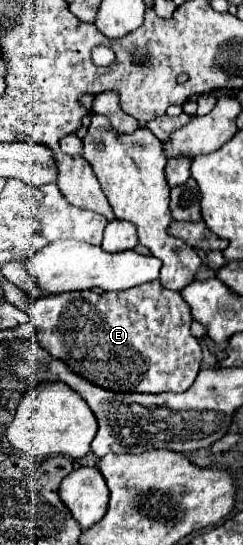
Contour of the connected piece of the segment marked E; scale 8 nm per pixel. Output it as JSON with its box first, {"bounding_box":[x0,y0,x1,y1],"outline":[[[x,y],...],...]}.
{"bounding_box":[29,281,201,393],"outline":[[[159,281],[103,295],[93,291],[47,295],[33,301],[29,313],[37,327],[37,343],[55,359],[75,359],[67,367],[103,389],[183,393],[199,373],[201,345],[189,331],[189,307],[177,291],[161,287]]]}

